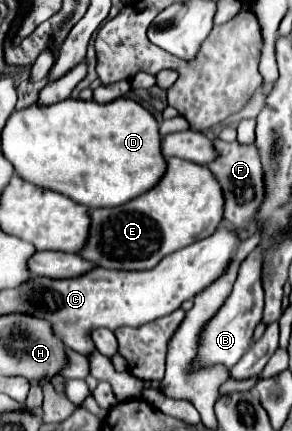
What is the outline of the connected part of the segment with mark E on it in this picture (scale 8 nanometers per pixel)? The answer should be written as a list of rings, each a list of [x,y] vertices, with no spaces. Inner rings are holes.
[[[171,157],[165,177],[145,197],[117,209],[93,209],[91,231],[81,257],[105,269],[151,269],[163,257],[209,237],[225,217],[225,197],[217,177],[205,167]]]

